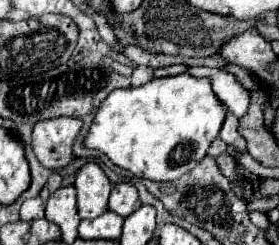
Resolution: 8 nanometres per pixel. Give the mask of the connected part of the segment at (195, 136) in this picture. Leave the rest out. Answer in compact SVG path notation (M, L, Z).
M182 73L176 77L152 79L136 89L128 87L128 89L112 91L104 99L104 103L100 103L82 145L88 149L102 151L114 165L130 171L136 177L144 177L150 181L174 181L186 175L188 171L192 171L198 165L198 161L206 155L206 149L216 139L224 123L224 117L226 117L226 107L212 93L210 81Z

